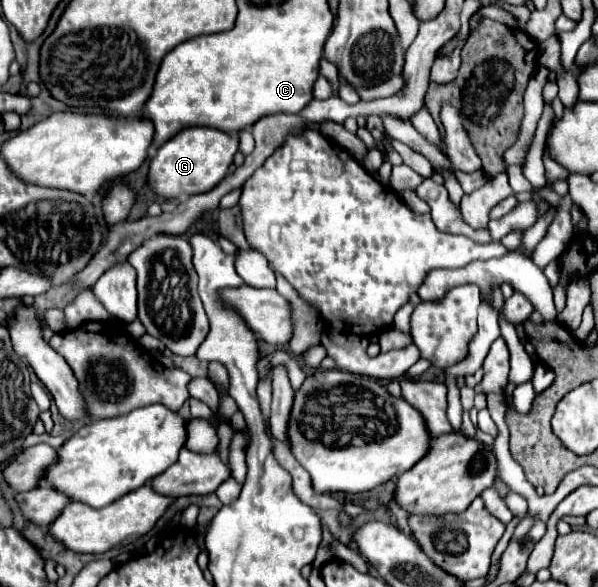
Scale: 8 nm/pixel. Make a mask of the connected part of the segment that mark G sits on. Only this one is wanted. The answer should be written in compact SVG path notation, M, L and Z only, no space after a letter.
M186 127L180 135L174 135L168 143L160 145L156 155L150 159L150 189L164 199L206 193L226 177L228 167L238 153L238 145L238 135L228 135L214 127Z

